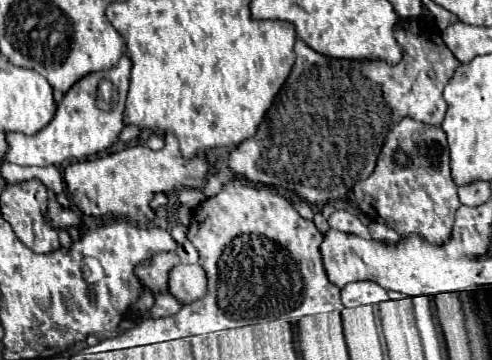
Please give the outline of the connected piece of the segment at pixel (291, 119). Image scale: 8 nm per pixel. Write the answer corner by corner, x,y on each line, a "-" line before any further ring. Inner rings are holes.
429,17
399,23
395,29
395,39
403,49
403,59
393,67
379,61
345,61
323,57
297,39
297,59
291,75
277,95
279,103
275,101
273,111
267,111
267,119
259,125
255,137
243,141
235,151
231,151
229,167
253,183
291,189
307,203
319,205
343,199
357,181
363,181
373,173
385,135
403,117
413,117
429,125
441,125
447,111
447,103
443,101
441,93
459,61
453,57
453,53
449,53
441,39
441,31
-
431,71
435,77
429,75

